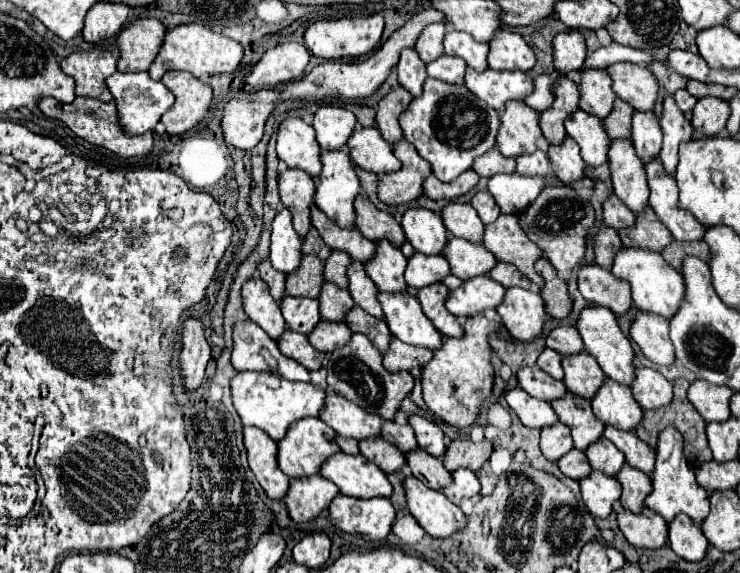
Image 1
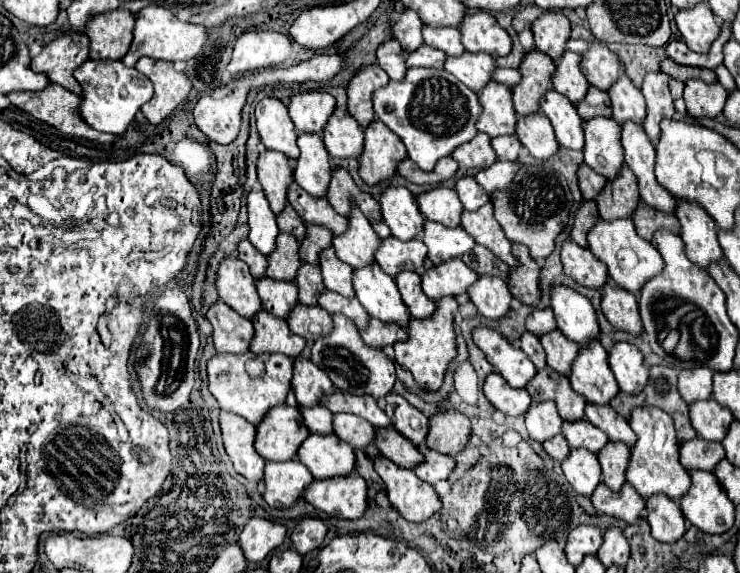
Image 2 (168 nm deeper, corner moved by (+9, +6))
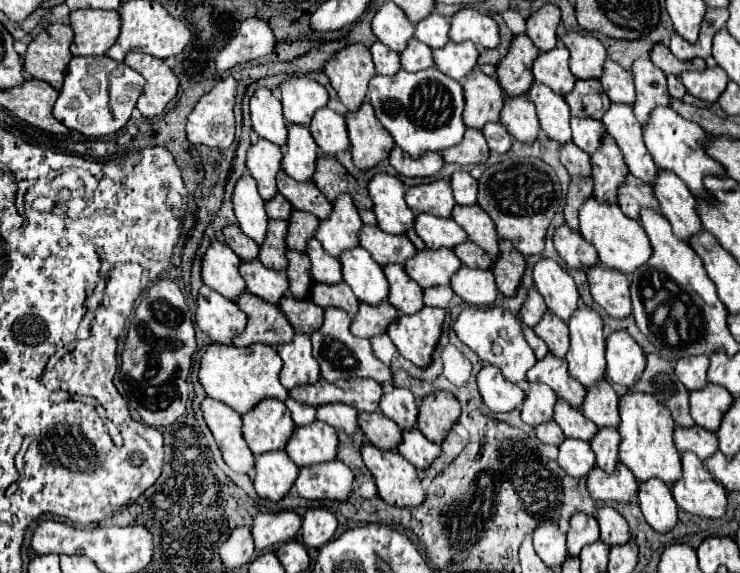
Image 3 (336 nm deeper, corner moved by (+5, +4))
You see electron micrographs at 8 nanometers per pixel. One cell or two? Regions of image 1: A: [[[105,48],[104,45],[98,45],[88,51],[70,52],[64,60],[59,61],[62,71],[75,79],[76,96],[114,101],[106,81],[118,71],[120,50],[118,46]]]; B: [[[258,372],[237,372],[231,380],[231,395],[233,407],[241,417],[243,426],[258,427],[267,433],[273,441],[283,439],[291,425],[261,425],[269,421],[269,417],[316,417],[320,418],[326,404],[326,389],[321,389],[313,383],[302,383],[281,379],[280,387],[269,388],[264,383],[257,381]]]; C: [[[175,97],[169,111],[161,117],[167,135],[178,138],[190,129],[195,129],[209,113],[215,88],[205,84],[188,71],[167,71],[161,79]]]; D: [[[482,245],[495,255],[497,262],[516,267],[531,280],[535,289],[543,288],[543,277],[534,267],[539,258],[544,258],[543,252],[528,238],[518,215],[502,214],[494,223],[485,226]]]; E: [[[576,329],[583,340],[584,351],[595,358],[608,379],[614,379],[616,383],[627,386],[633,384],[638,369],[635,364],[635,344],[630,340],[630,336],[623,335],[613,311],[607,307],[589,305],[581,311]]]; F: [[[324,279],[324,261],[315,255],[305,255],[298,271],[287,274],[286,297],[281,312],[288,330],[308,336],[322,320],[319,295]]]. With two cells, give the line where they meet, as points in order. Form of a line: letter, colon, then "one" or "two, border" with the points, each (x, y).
A: one
B: one
C: one
D: one
E: one
F: two, border (286, 295), (307, 296), (317, 299)

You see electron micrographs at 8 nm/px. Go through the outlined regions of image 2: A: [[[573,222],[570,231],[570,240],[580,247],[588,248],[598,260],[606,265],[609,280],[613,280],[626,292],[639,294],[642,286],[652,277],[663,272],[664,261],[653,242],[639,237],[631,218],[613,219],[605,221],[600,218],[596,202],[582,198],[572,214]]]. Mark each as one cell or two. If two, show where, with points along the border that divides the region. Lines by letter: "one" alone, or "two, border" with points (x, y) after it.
A: two, border (599, 217), (586, 232), (587, 247)

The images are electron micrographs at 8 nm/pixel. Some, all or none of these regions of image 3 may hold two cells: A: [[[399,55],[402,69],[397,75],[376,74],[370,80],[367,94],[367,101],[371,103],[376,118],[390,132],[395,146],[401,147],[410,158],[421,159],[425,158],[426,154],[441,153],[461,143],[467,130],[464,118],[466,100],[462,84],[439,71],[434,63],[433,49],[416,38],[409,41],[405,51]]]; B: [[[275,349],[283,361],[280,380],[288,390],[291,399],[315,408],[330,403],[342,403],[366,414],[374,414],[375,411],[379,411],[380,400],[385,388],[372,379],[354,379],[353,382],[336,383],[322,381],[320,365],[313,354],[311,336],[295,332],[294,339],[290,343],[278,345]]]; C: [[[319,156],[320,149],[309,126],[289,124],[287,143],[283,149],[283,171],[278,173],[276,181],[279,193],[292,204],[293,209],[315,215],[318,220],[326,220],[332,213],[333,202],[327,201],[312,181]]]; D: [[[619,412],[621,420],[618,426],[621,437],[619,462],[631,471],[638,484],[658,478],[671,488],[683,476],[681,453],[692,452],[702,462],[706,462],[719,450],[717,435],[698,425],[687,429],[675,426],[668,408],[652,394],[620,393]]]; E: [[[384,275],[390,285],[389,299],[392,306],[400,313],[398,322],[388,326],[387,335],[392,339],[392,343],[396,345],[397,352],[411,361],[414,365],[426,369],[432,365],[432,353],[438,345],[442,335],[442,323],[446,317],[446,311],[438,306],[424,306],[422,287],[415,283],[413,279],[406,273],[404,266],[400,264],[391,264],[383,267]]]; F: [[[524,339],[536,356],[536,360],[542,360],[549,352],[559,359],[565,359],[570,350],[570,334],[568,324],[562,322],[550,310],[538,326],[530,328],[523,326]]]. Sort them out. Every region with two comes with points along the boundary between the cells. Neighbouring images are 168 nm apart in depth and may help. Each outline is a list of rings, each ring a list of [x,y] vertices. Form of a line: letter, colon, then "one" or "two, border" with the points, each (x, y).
A: two, border (435, 66), (423, 68), (416, 72), (402, 69)
B: two, border (321, 381), (299, 385), (288, 391)
C: two, border (283, 171), (291, 178), (300, 182), (311, 181)
D: two, border (675, 426), (672, 438), (674, 446), (680, 454)
E: two, border (424, 307), (416, 313), (400, 313)
F: two, border (533, 328), (533, 331), (545, 343), (549, 351)

